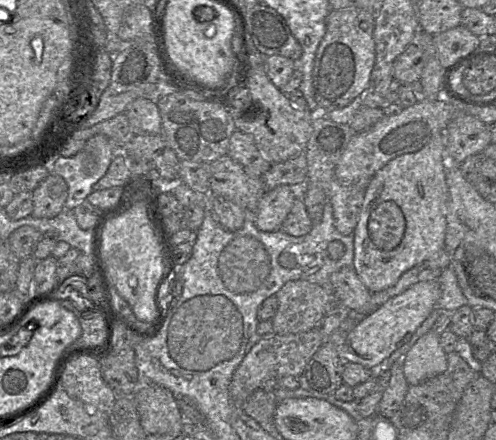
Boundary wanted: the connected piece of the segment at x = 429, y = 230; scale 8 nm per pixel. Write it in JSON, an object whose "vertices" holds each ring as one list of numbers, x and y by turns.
{"vertices":[[440,133,419,151,388,162,371,179,353,231,353,267,371,293,394,286,405,272,444,249,448,164,444,133]]}

